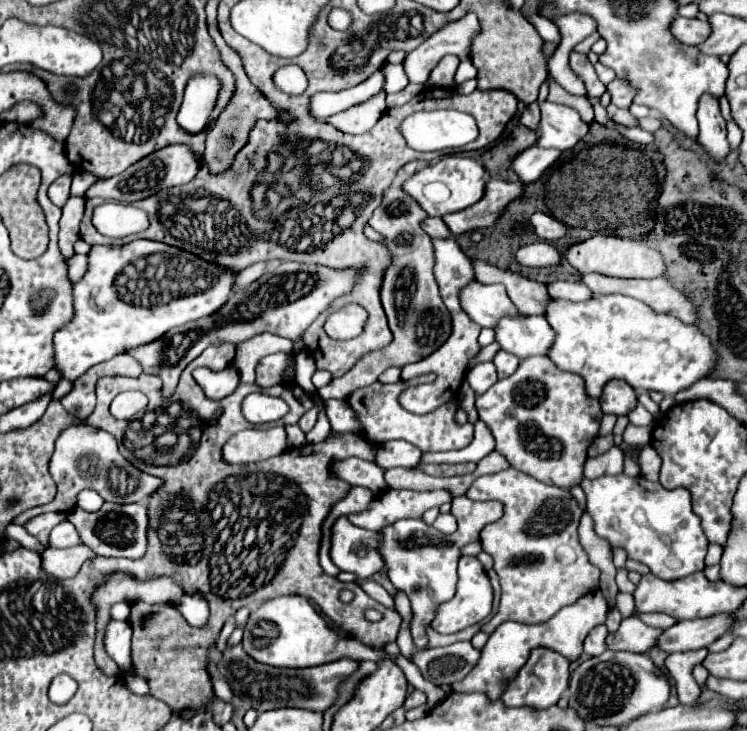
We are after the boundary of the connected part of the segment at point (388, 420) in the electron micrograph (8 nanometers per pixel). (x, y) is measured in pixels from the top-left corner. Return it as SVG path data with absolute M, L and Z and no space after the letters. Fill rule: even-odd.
M424 374L412 380L398 380L394 384L382 384L382 382L372 382L366 388L358 388L348 396L348 404L360 424L360 428L364 430L364 438L374 444L380 446L388 440L408 440L414 446L418 446L422 452L440 452L440 450L458 450L464 448L472 442L472 424L458 424L454 420L456 408L458 408L458 400L450 400L448 404L428 412L428 414L410 414L404 408L400 408L398 404L398 394L402 392L402 388L408 388L410 384L422 384L422 382L432 382L434 374Z

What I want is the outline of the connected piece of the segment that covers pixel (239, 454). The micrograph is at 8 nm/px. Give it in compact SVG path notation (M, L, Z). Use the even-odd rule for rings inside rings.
M272 426L266 430L248 428L234 434L224 444L224 460L230 464L248 464L278 456L286 448L286 432L282 426Z

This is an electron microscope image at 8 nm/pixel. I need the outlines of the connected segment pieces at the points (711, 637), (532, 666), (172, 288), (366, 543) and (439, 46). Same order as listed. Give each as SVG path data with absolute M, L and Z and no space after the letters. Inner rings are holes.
M726 616L676 622L674 626L666 628L660 634L656 646L666 654L704 648L712 644L716 638L720 638L728 630L728 626L730 626L730 620Z
M534 648L526 660L526 664L520 668L520 672L506 684L500 700L506 706L532 706L532 708L550 708L554 706L562 692L568 688L570 678L570 662L564 660L558 652L552 652L550 648Z
M134 240L126 246L92 246L86 274L72 284L74 316L54 332L54 368L64 380L74 382L94 364L110 360L126 348L158 340L158 336L174 326L210 316L210 312L216 312L232 294L232 280L234 274L154 240ZM148 256L154 266L154 276L150 280ZM186 260L190 261L190 266L186 266Z
M340 516L332 526L330 558L342 572L352 572L358 578L368 578L384 566L376 550L378 534L362 530Z
M470 12L460 22L448 24L446 28L434 32L434 36L430 36L422 46L408 52L404 58L404 72L408 82L424 84L434 64L438 64L438 60L446 54L454 54L464 60L468 56L470 38L478 34L478 28L478 18L474 12Z

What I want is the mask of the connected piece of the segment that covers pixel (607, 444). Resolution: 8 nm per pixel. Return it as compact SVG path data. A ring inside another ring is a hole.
M613 435L598 436L590 447L589 455L599 455L601 453L604 453L613 445L614 445Z

